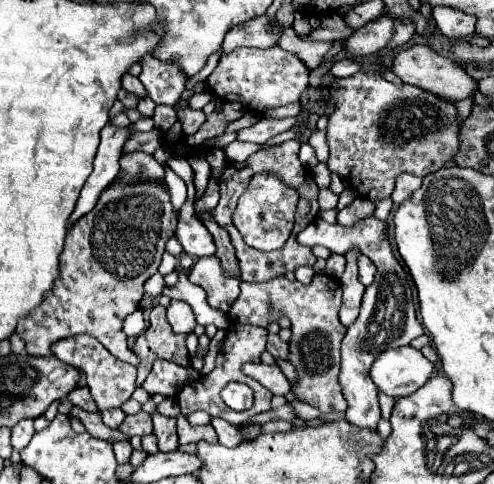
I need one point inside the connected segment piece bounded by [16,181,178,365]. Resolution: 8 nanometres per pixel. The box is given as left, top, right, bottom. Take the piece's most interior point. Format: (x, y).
(108, 255)

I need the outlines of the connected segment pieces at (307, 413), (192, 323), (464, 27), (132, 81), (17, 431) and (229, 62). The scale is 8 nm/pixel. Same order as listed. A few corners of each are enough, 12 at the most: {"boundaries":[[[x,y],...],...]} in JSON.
{"boundaries":[[[290,401],[298,419],[312,421],[320,415],[316,407]],[[188,303],[168,307],[168,323],[174,333],[192,333],[196,327]],[[444,5],[432,9],[440,33],[450,39],[474,35],[476,17]],[[124,75],[122,85],[128,93],[144,99],[148,93],[138,77]],[[32,419],[12,427],[12,447],[22,451],[34,435]],[[240,47],[206,83],[218,99],[262,113],[298,101],[296,55]]]}

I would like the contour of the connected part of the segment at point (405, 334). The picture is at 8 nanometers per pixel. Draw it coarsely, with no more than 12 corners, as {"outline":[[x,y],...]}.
{"outline":[[374,215],[316,219],[298,243],[358,247],[376,265],[342,341],[346,419],[376,429],[370,365],[424,333],[412,287]]}

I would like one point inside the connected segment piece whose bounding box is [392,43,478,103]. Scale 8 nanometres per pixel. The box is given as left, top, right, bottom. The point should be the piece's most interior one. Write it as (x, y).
(418, 65)

